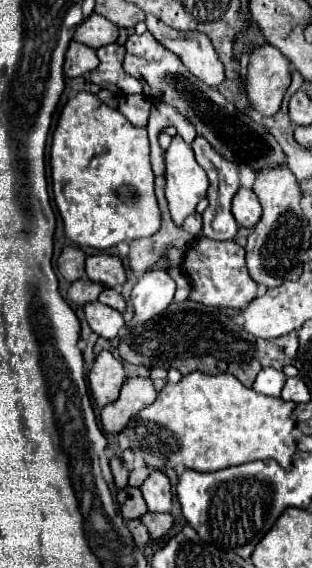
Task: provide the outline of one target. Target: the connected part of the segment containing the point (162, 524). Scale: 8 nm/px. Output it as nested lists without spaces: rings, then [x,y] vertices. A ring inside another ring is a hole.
[[[147,512],[147,514],[141,516],[141,522],[147,526],[151,538],[161,538],[161,536],[165,536],[167,530],[171,528],[173,518],[171,518],[169,512],[167,512],[167,514],[149,514],[149,512]]]

